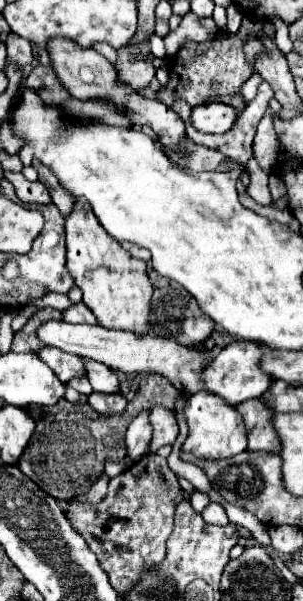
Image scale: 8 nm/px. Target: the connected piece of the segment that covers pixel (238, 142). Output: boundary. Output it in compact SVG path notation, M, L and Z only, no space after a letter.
M261 83L257 97L251 103L247 103L245 111L237 117L231 131L227 131L223 135L205 135L205 133L195 131L191 127L191 123L187 123L187 135L197 145L217 149L227 159L237 161L239 165L245 165L253 156L253 135L255 135L258 123L261 121L261 117L265 115L269 101L273 96L274 93L269 87L269 83Z

